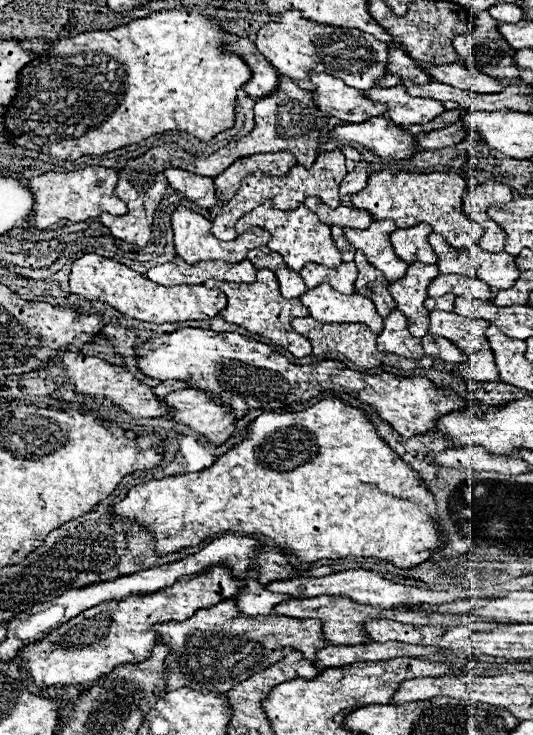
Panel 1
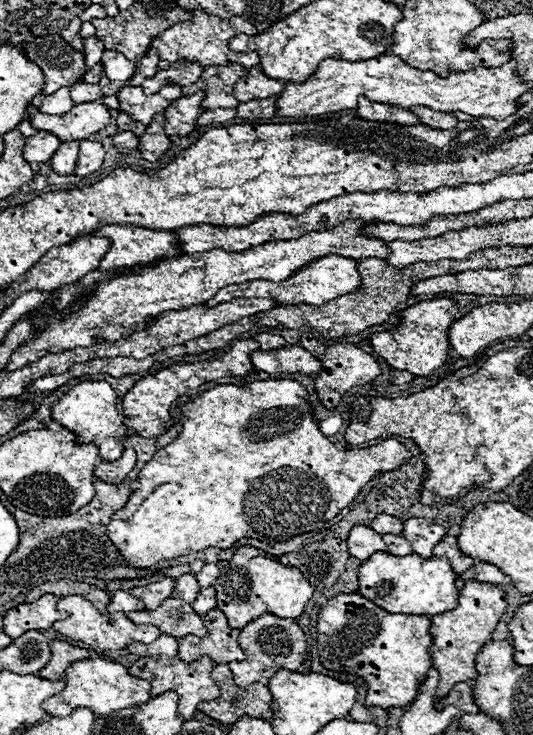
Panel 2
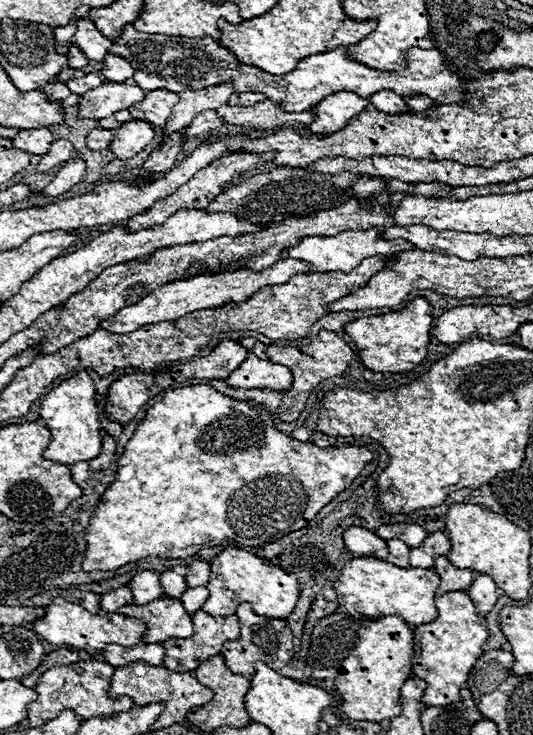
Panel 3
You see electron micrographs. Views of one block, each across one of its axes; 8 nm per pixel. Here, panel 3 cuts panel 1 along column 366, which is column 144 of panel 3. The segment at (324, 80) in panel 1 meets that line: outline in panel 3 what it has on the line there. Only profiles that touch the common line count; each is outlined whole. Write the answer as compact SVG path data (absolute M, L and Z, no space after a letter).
M156 90L156 92L148 92L140 104L134 104L128 110L136 120L146 120L152 126L164 126L178 100L180 96L176 92Z

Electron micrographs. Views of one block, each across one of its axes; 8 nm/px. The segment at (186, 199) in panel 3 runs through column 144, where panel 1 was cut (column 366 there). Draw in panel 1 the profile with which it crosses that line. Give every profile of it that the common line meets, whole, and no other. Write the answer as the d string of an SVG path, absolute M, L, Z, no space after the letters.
M308 196L308 200L304 202L312 212L316 212L320 216L320 220L324 220L324 224L340 224L342 228L356 228L356 230L364 230L372 224L372 214L352 208L352 206L344 206L340 204L338 208L328 208L318 196Z

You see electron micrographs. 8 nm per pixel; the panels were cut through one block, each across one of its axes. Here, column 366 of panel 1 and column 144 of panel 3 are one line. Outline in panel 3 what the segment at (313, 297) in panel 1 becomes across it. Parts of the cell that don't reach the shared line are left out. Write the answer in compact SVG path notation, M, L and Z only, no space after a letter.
M280 260L274 266L262 270L262 272L250 272L250 270L240 270L240 272L230 272L230 274L218 274L218 276L196 276L188 278L182 282L174 282L168 286L160 286L156 292L148 294L144 300L140 300L134 306L128 306L120 310L116 316L110 320L104 320L100 328L112 332L112 334L128 334L138 330L140 326L146 324L158 324L158 322L176 322L178 318L196 312L196 310L208 310L208 308L222 308L228 302L244 302L250 296L254 296L260 288L264 286L274 286L274 284L286 284L294 274L312 274L312 264L306 264L304 260Z

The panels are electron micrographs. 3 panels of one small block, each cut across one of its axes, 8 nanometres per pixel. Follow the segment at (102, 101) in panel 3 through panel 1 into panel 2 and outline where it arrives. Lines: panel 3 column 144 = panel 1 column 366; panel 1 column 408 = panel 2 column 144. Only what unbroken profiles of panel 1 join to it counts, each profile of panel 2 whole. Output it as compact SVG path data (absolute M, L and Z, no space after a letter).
M168 84L158 94L144 96L140 86L124 86L116 96L120 100L122 112L132 116L132 120L150 126L156 114L164 112L174 100L182 96L182 88L178 84Z

